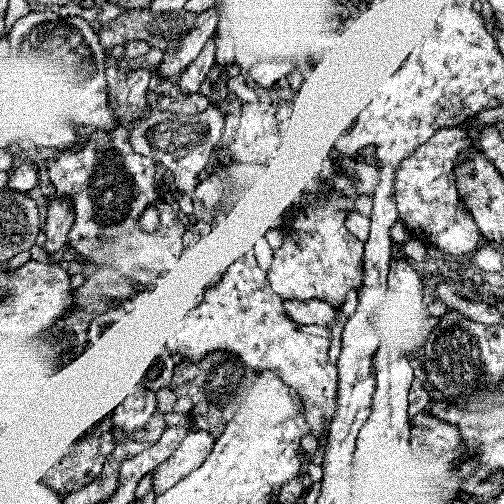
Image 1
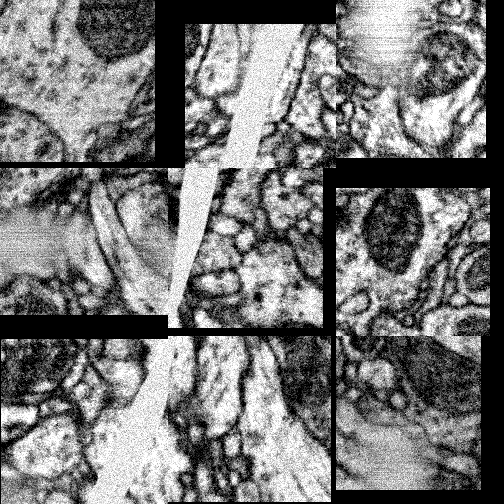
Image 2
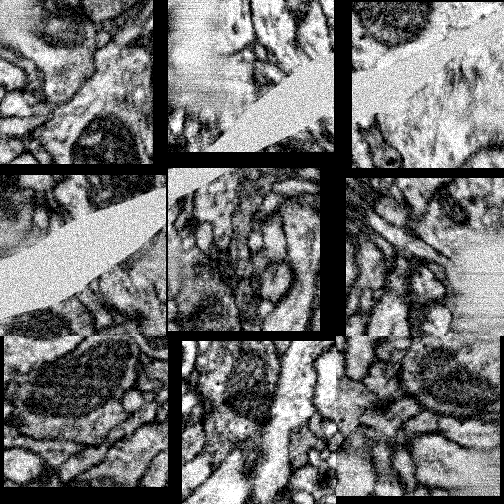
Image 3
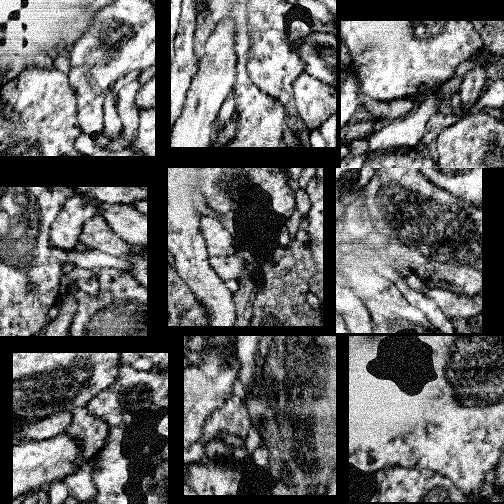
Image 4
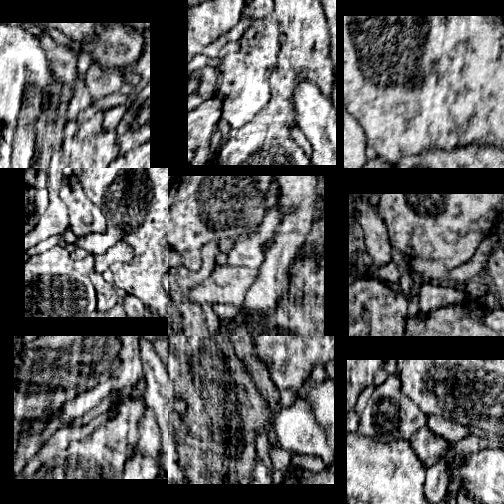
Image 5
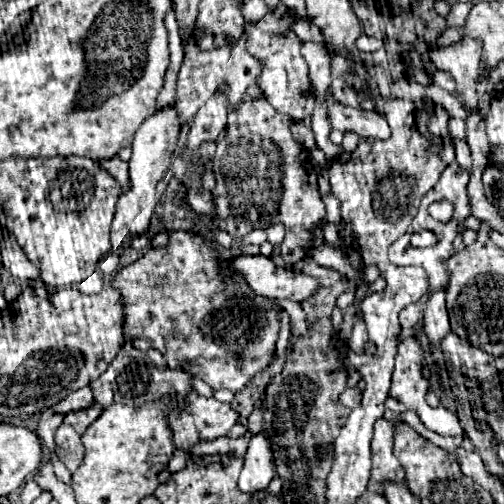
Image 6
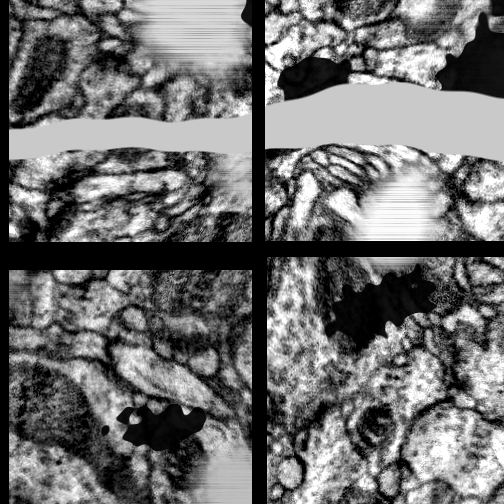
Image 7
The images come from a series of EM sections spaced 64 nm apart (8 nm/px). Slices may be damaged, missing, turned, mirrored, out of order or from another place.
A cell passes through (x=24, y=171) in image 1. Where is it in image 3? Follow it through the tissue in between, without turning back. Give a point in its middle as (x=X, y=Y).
(x=1, y=152)

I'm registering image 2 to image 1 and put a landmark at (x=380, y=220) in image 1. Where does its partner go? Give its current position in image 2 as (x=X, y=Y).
(x=93, y=177)

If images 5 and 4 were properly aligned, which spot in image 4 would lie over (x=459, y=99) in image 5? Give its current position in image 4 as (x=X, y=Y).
(x=406, y=436)

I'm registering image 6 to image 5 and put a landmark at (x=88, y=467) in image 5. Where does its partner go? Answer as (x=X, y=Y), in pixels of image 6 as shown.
(x=438, y=487)

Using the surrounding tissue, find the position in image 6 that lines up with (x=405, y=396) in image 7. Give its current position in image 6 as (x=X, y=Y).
(x=170, y=403)

